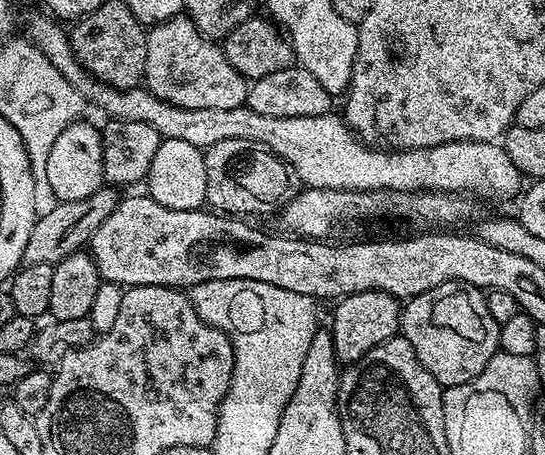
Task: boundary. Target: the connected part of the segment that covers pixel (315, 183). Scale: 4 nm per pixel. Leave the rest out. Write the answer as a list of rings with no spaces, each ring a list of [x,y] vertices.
[[[46,16],[47,18],[35,18],[27,26],[27,31],[25,31],[26,37],[32,42],[32,44],[38,48],[41,52],[45,52],[45,56],[49,56],[49,64],[53,64],[53,68],[57,68],[57,72],[61,72],[61,76],[65,76],[65,80],[69,80],[69,84],[73,88],[77,88],[77,92],[83,99],[88,103],[91,102],[95,106],[100,106],[101,109],[107,113],[106,117],[108,119],[120,118],[121,120],[141,120],[145,124],[153,124],[153,128],[157,128],[160,139],[172,138],[173,140],[186,140],[187,143],[193,144],[200,148],[206,148],[217,144],[221,140],[253,140],[254,142],[260,142],[265,144],[268,150],[274,152],[274,154],[283,159],[291,168],[291,173],[304,187],[307,188],[321,188],[322,190],[440,190],[446,194],[462,194],[466,192],[468,195],[476,196],[475,194],[480,194],[483,198],[507,198],[510,194],[518,195],[521,190],[521,185],[519,186],[519,181],[521,181],[521,175],[517,164],[513,164],[513,160],[509,160],[509,156],[503,150],[502,145],[498,141],[494,142],[446,142],[445,144],[437,144],[436,146],[423,146],[419,150],[404,150],[402,148],[372,148],[368,143],[364,142],[350,126],[347,125],[346,121],[342,117],[339,118],[335,115],[335,112],[328,112],[322,114],[321,116],[261,116],[261,112],[253,112],[253,108],[249,108],[246,104],[238,106],[237,108],[177,108],[173,104],[169,104],[165,100],[161,100],[157,96],[153,96],[151,91],[146,88],[136,88],[133,90],[118,90],[112,86],[106,86],[105,83],[99,82],[96,78],[92,78],[90,74],[87,73],[85,67],[75,59],[75,53],[71,47],[71,39],[69,37],[68,31],[66,29],[62,30],[60,23],[56,21],[54,17]]]

